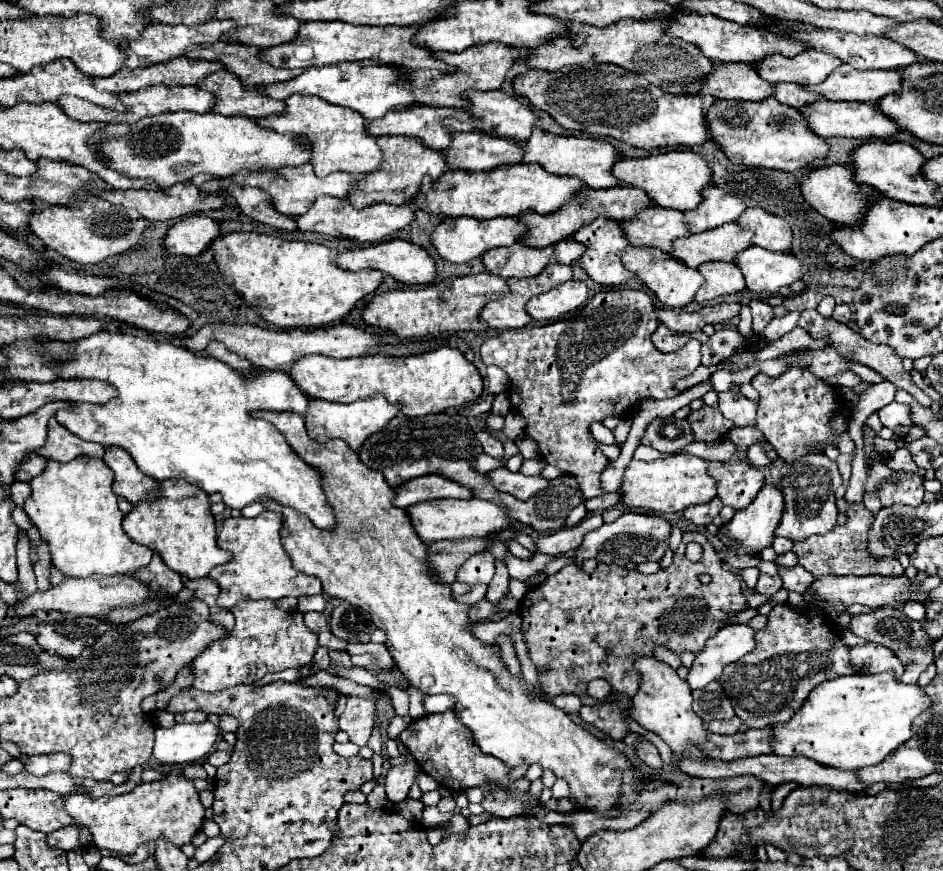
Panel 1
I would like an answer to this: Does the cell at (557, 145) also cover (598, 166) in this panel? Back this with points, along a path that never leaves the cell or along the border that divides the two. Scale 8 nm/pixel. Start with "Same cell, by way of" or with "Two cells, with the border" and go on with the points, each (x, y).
Same cell, by way of (596, 169)

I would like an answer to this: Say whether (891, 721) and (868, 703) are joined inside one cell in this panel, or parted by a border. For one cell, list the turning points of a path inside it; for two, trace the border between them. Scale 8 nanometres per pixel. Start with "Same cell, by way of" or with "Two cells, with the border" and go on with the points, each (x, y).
Same cell, by way of (879, 714)

